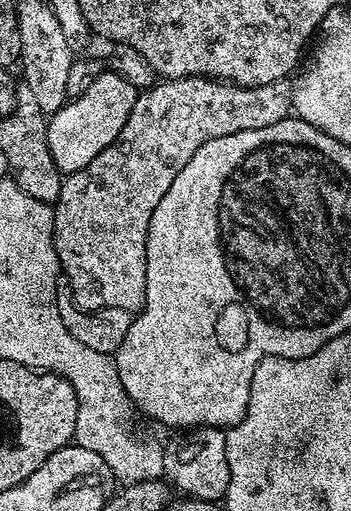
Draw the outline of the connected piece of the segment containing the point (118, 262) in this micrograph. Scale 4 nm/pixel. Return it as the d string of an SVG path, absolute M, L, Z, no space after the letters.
M188 76L178 80L162 79L160 82L154 83L153 87L144 89L138 95L135 106L131 106L131 114L127 118L123 130L119 130L119 138L115 138L115 142L111 142L111 146L107 146L107 150L95 154L95 158L91 158L91 162L87 162L87 166L83 166L83 170L68 173L61 181L61 189L52 205L53 249L61 263L64 279L73 291L74 302L85 312L97 312L101 308L118 308L127 310L131 314L140 312L147 298L147 234L151 226L151 214L155 214L155 206L159 206L163 194L167 194L167 190L171 190L171 182L175 182L175 178L179 178L179 170L183 170L183 166L187 166L187 162L191 162L191 158L195 154L195 150L199 150L199 146L203 146L215 138L223 138L227 134L239 134L243 130L259 130L263 126L271 126L275 122L286 119L292 112L293 84L288 79L267 82L267 86L258 88L241 88L232 82L211 80L208 76Z

